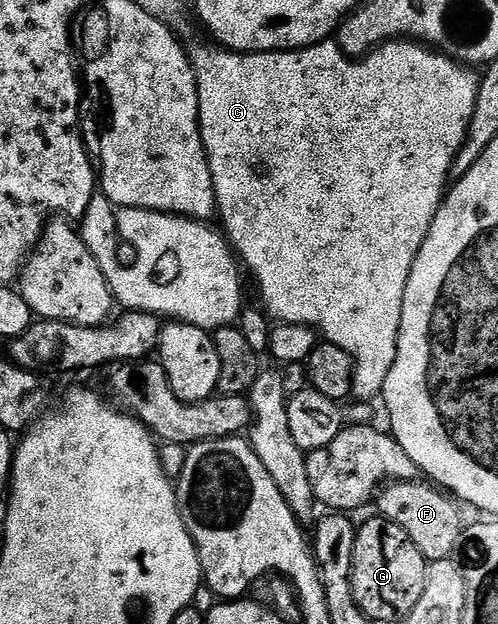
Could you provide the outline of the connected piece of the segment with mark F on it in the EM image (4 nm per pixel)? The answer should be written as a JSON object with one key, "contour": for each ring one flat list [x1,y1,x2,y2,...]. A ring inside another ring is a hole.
{"contour":[[391,481,379,491,374,506,380,509,377,510,379,517,398,524,398,528,402,528,402,532,406,532,406,536,414,540,414,548,418,548,418,552,422,552,422,556,428,562,452,558,455,555,456,545,462,542,459,510,461,507,443,489,427,481]]}

